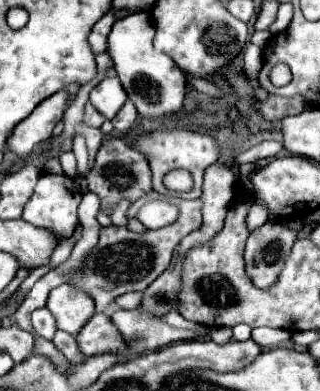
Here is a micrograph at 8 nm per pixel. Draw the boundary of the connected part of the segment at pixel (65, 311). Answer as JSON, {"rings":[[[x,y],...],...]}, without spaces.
{"rings":[[[59,285],[49,293],[47,309],[53,313],[57,327],[75,335],[95,313],[93,299],[71,285]]]}

